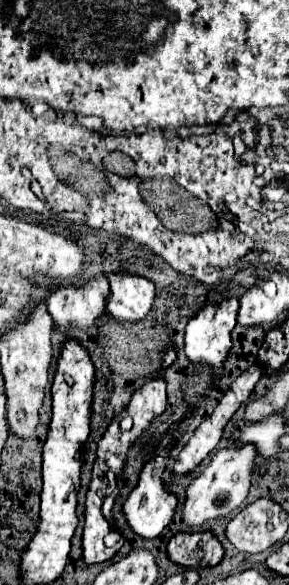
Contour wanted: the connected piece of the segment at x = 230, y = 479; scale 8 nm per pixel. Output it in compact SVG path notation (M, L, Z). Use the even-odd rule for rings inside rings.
M241 445L241 447L225 447L219 449L213 459L211 465L189 483L187 491L185 491L185 505L183 505L183 517L181 521L187 527L199 527L209 519L215 517L225 517L231 511L235 511L249 493L251 487L251 471L255 467L255 447L253 445Z

